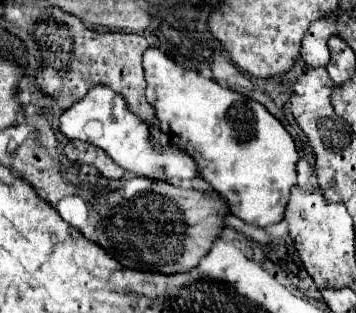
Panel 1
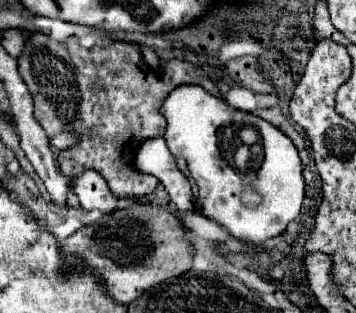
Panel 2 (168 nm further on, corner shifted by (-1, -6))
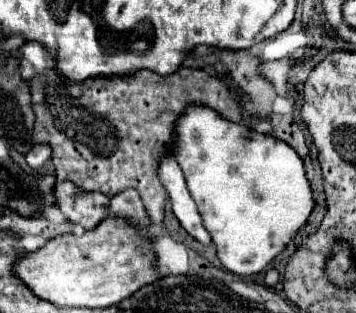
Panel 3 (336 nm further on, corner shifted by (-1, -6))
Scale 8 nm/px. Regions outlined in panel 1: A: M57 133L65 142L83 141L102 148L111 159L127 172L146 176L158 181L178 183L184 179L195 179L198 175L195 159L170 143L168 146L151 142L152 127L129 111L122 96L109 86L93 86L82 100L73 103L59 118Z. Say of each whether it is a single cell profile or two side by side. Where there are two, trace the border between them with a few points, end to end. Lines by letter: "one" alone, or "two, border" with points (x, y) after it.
A: one

